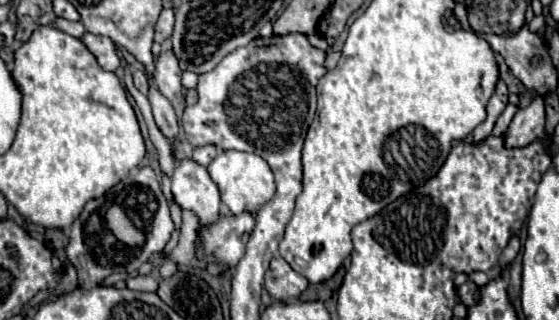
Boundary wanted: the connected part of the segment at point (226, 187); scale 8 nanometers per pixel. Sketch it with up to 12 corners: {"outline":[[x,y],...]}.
{"outline":[[219,152],[207,166],[233,212],[275,196],[269,164],[251,152]]}

